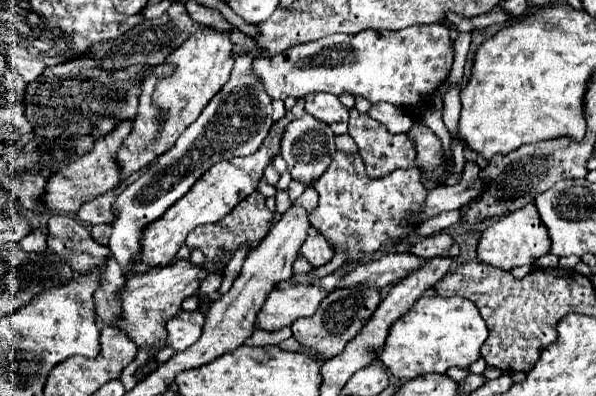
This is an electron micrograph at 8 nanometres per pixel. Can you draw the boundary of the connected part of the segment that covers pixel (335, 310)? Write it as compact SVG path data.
M351 287L351 289L333 291L321 301L319 309L311 317L303 317L291 325L293 337L299 341L299 345L303 347L303 351L309 357L313 357L317 361L327 361L327 359L335 357L337 353L341 353L345 349L345 345L355 335L359 335L361 327L371 319L371 315L375 313L379 303L381 303L381 297L379 297L377 289Z

